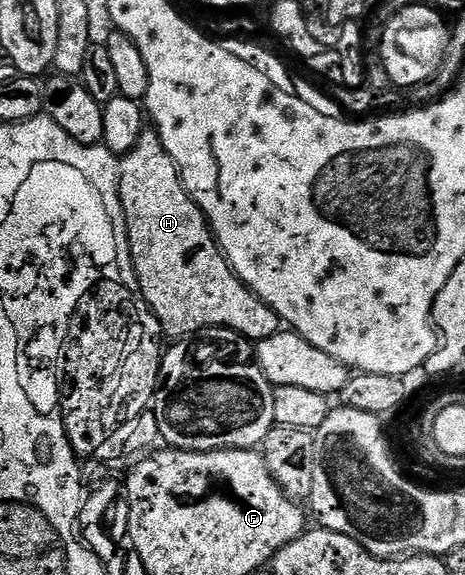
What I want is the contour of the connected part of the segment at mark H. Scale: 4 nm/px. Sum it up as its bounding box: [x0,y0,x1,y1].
[118,129,284,341]

